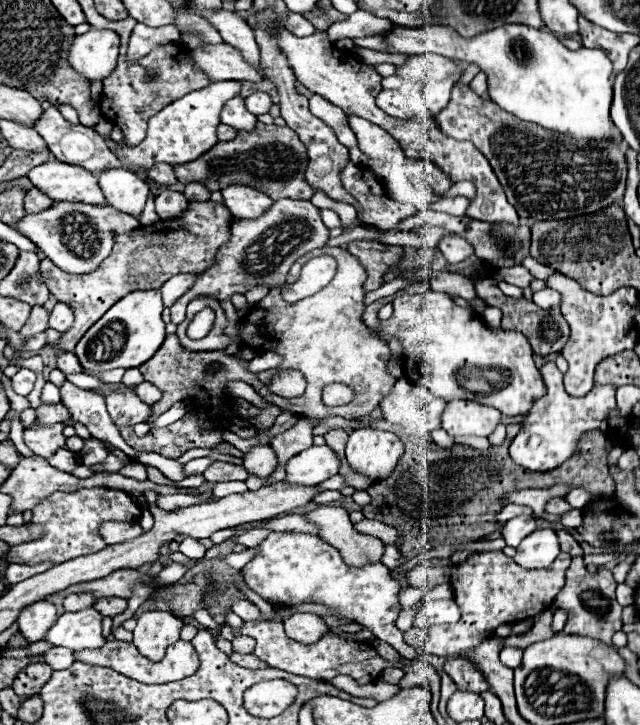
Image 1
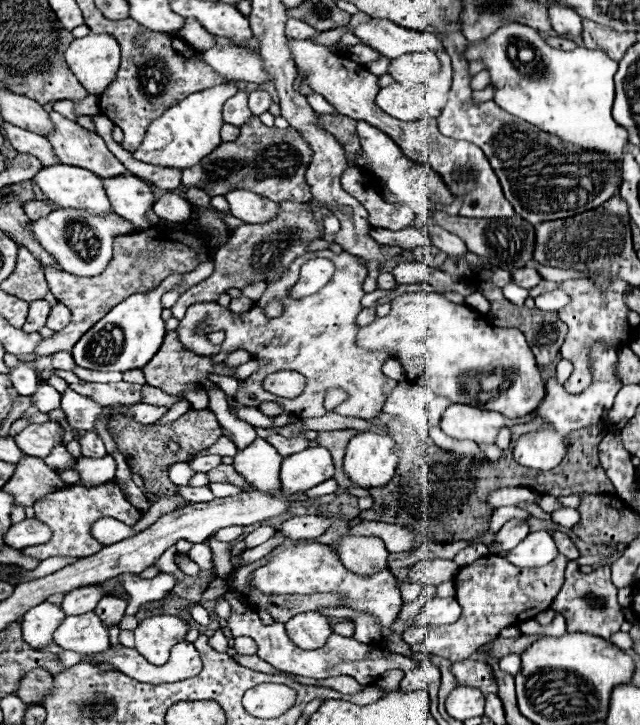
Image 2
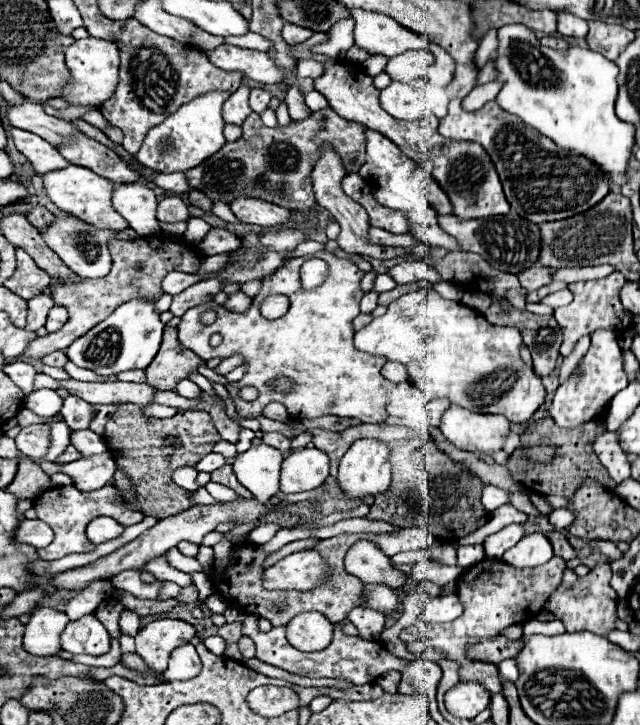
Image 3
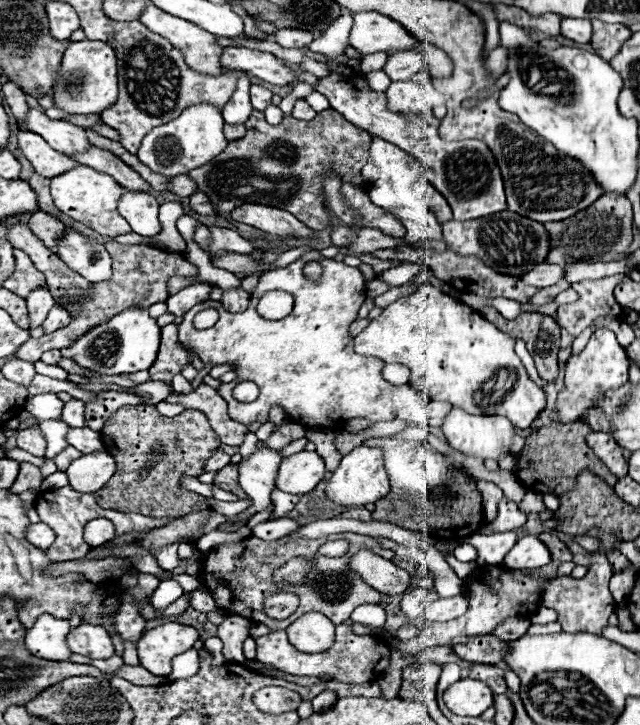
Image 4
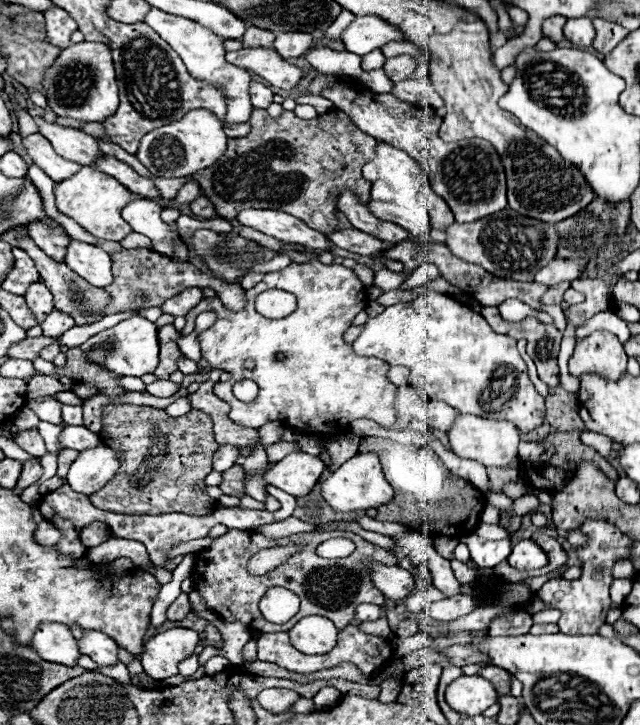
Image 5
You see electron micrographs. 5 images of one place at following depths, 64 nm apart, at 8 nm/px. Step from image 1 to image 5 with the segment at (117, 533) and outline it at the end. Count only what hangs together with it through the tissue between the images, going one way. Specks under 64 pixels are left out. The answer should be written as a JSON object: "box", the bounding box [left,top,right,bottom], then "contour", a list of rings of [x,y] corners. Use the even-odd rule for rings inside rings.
{"box":[82,522,112,548],"contour":[[[92,522],[82,530],[82,544],[86,544],[88,548],[98,546],[98,544],[106,542],[108,538],[112,538],[112,532],[106,522]]]}

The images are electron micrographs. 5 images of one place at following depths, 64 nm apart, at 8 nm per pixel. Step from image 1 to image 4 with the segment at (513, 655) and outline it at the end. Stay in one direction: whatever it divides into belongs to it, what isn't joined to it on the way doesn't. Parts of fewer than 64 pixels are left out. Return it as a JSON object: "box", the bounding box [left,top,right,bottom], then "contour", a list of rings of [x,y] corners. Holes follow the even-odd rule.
{"box":[504,665,521,693],"contour":[[[506,665],[504,666],[504,672],[504,679],[508,688],[513,692],[519,693],[521,681],[518,675]]]}

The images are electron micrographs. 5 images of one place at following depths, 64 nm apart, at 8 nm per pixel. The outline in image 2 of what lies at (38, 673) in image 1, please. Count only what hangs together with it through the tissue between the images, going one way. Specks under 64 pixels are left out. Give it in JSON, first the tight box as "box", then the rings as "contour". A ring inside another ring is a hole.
{"box":[18,668,52,704],"contour":[[[34,668],[26,672],[24,678],[20,680],[18,696],[26,704],[42,702],[42,696],[46,696],[46,688],[50,688],[50,684],[52,684],[52,674],[46,672],[46,668]]]}

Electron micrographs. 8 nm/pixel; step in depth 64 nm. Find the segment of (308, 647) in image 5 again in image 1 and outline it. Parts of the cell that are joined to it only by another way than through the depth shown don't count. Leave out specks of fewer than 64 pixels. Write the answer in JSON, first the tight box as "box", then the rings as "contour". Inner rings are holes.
{"box":[284,614,328,644],"contour":[[[294,614],[284,620],[284,630],[292,640],[300,644],[312,644],[324,636],[328,626],[316,614]]]}

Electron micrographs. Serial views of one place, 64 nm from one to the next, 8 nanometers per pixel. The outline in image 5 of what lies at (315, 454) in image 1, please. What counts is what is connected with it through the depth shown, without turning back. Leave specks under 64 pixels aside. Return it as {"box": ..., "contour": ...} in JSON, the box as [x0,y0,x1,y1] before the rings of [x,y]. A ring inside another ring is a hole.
{"box":[266,452,324,496],"contour":[[[292,452],[284,460],[276,462],[266,474],[266,484],[272,484],[292,496],[306,496],[324,472],[324,462],[318,456],[306,452]]]}

